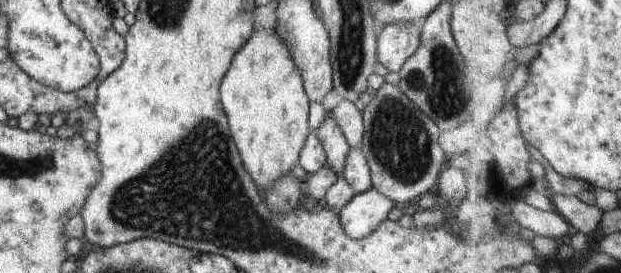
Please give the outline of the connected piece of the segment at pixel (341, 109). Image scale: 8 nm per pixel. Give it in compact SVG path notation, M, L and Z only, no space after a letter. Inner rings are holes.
M343 99L340 100L340 104L334 106L331 113L338 126L342 129L351 148L356 147L360 149L365 129L361 110L358 110L353 102Z

